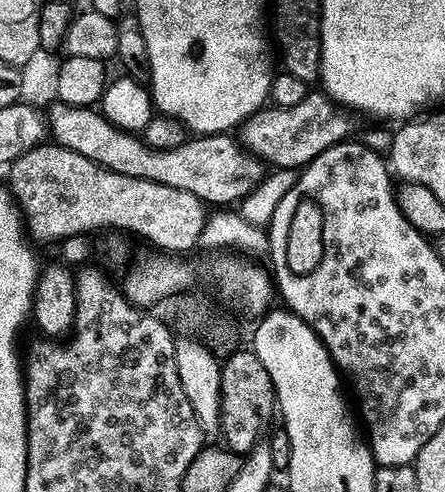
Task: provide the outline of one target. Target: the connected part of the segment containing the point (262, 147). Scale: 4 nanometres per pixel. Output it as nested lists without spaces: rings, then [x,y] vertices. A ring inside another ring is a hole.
[[[307,91],[306,96],[296,102],[296,106],[259,108],[240,125],[242,147],[247,148],[263,165],[271,169],[302,170],[333,144],[343,143],[350,132],[350,120],[345,116],[347,113],[325,91],[317,91]]]

